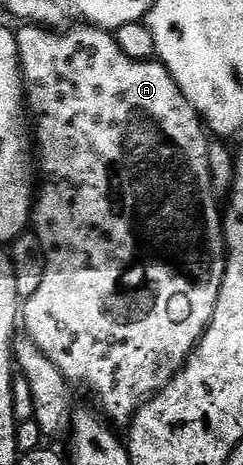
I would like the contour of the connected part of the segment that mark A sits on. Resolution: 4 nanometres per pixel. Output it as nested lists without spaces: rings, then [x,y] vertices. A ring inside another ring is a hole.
[[[22,25],[17,28],[18,56],[22,62],[22,81],[31,112],[38,114],[36,147],[42,150],[38,163],[44,173],[45,182],[40,185],[40,194],[32,212],[32,227],[37,232],[45,253],[44,281],[40,289],[25,300],[20,307],[20,323],[26,326],[25,334],[64,373],[71,384],[87,387],[98,398],[97,410],[111,424],[129,424],[139,407],[147,399],[165,389],[194,351],[202,335],[216,313],[216,301],[220,297],[220,285],[226,272],[226,235],[222,232],[224,222],[219,200],[214,198],[208,167],[208,131],[202,116],[192,109],[188,97],[180,93],[172,73],[164,64],[154,59],[133,59],[120,49],[111,32],[103,27],[71,26],[69,29],[51,29],[37,25]],[[117,295],[126,295],[126,319],[130,323],[110,323],[106,316],[106,302]]]

